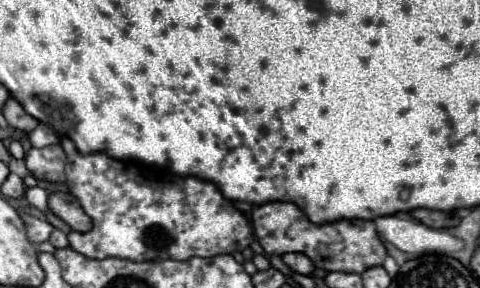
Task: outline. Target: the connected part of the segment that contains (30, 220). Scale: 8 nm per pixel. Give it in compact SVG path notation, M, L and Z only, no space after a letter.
M22 215L22 221L24 221L24 225L26 225L28 239L30 239L34 245L40 245L40 243L48 241L50 233L54 231L54 227L52 227L48 221L36 219L36 217L32 217L32 215Z

